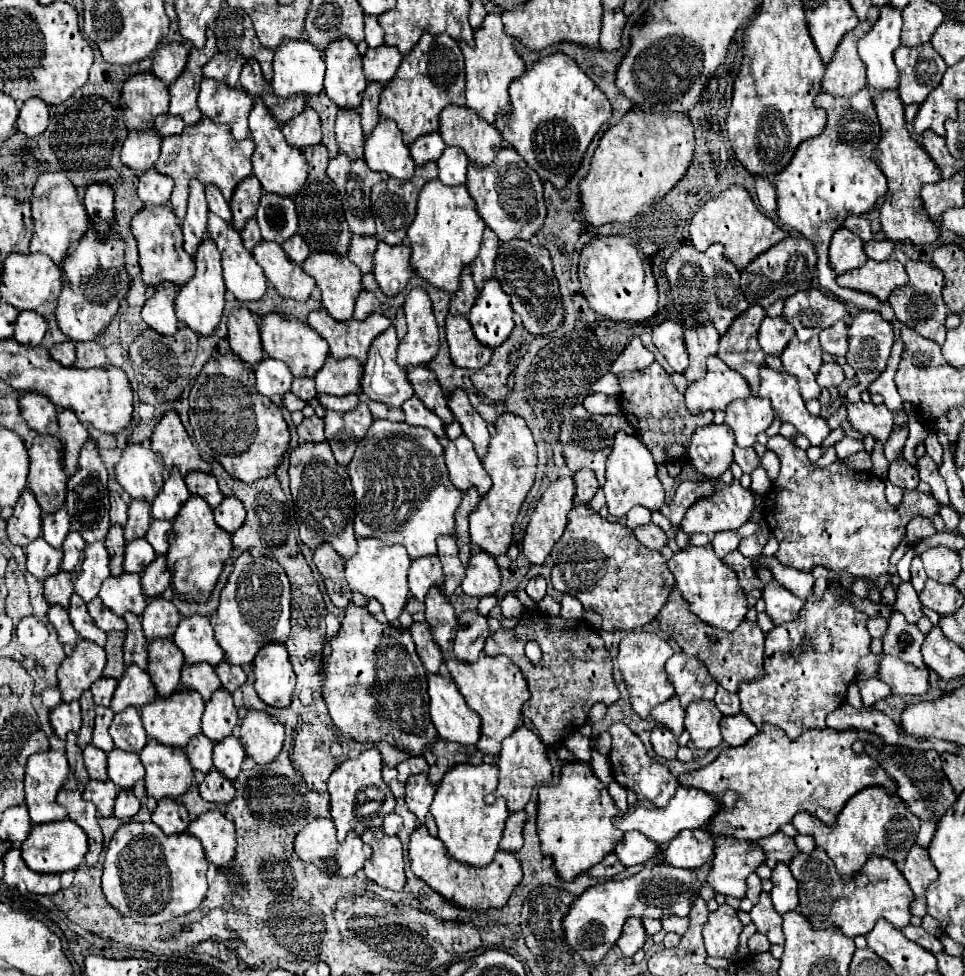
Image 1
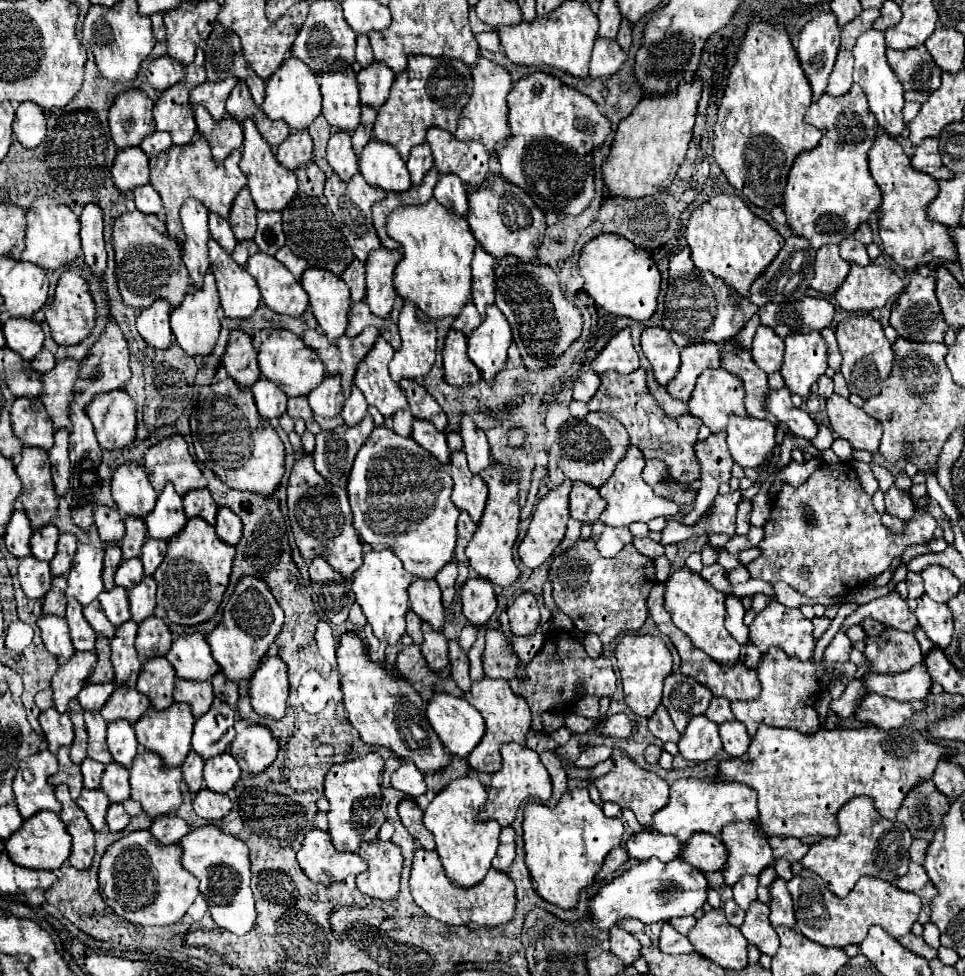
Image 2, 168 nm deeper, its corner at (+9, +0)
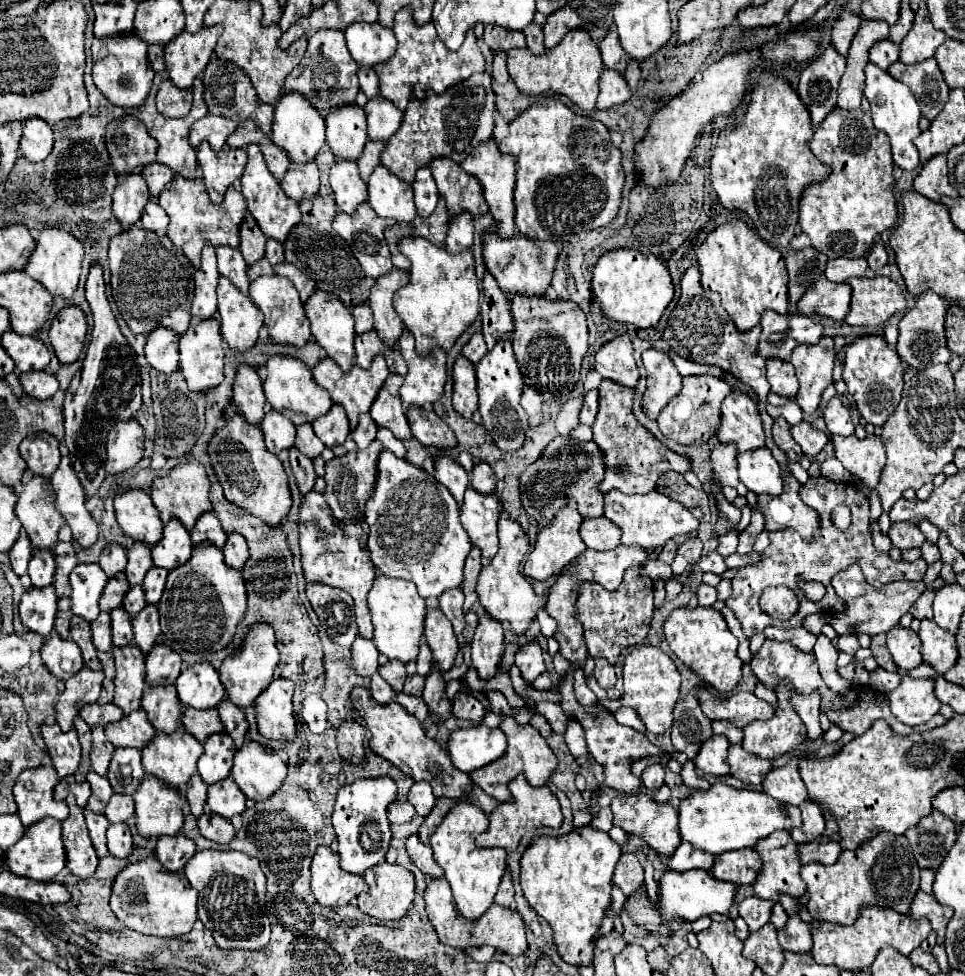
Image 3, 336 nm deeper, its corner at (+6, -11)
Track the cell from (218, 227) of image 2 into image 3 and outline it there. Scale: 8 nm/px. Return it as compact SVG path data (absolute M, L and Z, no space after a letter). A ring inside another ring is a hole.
M216 247L218 255L218 271L228 277L244 295L248 295L248 277L246 277L246 261L236 247Z

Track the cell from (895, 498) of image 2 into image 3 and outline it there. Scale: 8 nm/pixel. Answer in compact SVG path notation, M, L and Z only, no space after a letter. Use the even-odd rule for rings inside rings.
M892 523L888 537L898 549L910 549L910 547L920 547L922 541L926 539L924 533L918 527L912 527L912 523Z

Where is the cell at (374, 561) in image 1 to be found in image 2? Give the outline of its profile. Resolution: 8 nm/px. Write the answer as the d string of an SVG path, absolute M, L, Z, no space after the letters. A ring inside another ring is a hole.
M389 550L381 552L367 552L363 556L363 566L353 576L353 592L357 598L357 604L363 608L363 614L367 622L373 628L373 634L379 640L385 640L387 644L397 644L405 634L405 614L409 612L409 596L407 588L413 582L413 576L401 568L401 560L393 556Z

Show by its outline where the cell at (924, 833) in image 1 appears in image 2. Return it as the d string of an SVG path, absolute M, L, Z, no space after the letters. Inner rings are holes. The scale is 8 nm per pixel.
M913 840L911 844L911 860L917 862L917 864L923 864L925 862L925 852L927 852L927 842L925 840Z

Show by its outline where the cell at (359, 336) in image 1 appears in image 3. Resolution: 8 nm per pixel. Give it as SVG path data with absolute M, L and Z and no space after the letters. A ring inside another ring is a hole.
M376 355L376 359L372 359L372 367L370 369L362 369L358 365L352 367L352 371L340 371L340 367L336 367L336 363L332 363L332 359L324 357L316 363L316 367L312 369L316 383L320 383L324 389L328 389L330 397L334 403L340 403L350 419L350 427L356 427L358 423L358 415L360 413L368 413L372 401L376 399L378 389L382 387L384 379L388 377L388 365L386 359L382 355Z

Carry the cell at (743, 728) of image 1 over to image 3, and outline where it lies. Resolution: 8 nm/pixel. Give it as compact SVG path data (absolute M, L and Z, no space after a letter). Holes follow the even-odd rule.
M730 745L728 753L730 753L728 755L730 773L746 785L760 785L768 771L772 771L772 767L782 767L788 761L792 761L792 757L796 757L782 755L780 759L772 759L772 763L768 763L768 759L756 759L754 755L748 755L740 745Z

